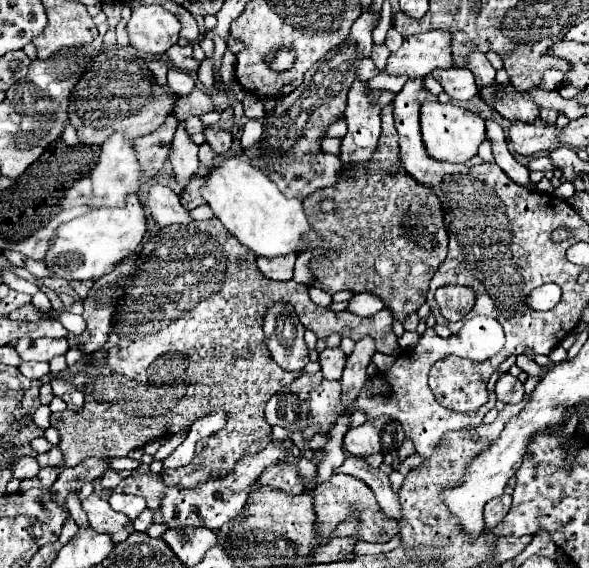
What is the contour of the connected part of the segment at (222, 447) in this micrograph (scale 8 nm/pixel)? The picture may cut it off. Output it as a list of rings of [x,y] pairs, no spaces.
[[[217,217],[209,221],[191,221],[189,225],[167,225],[159,231],[157,237],[153,237],[153,251],[149,253],[145,265],[133,273],[125,285],[125,295],[121,301],[117,301],[103,361],[99,365],[77,361],[77,365],[71,365],[63,371],[71,375],[71,381],[75,381],[77,387],[83,385],[85,403],[83,409],[75,413],[75,419],[53,421],[61,437],[61,469],[75,467],[87,457],[125,457],[131,449],[143,447],[161,435],[173,435],[183,427],[189,427],[195,419],[209,413],[217,405],[227,411],[227,425],[213,437],[199,441],[199,449],[195,453],[197,457],[187,465],[189,471],[179,475],[179,485],[197,487],[213,475],[225,477],[233,471],[237,459],[263,451],[271,441],[271,425],[265,421],[265,405],[283,385],[291,383],[299,375],[273,363],[263,339],[263,315],[265,309],[275,301],[283,299],[285,303],[293,303],[301,323],[309,327],[319,339],[339,333],[341,337],[359,341],[361,337],[371,335],[379,343],[379,353],[399,353],[399,343],[391,329],[393,315],[389,309],[383,309],[373,317],[359,317],[349,311],[337,313],[327,307],[317,307],[307,295],[307,285],[299,285],[293,279],[269,281],[267,277],[261,277],[255,261],[255,253],[243,247]]]

